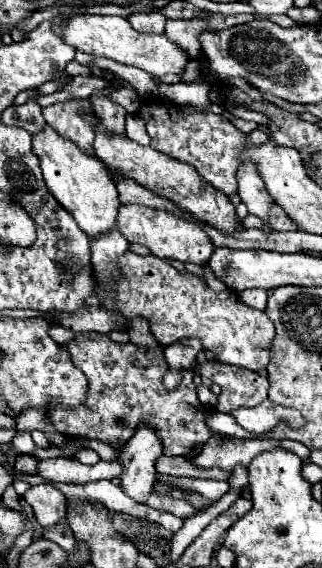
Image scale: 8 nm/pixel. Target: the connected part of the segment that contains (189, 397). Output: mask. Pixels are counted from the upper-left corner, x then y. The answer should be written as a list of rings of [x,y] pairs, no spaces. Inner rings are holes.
[[[79,334],[71,342],[63,344],[69,352],[73,364],[87,376],[87,402],[81,406],[61,406],[51,402],[47,414],[53,426],[71,438],[99,440],[109,446],[117,442],[127,444],[127,440],[137,432],[137,428],[149,426],[157,432],[165,456],[197,456],[201,448],[217,436],[207,426],[209,410],[199,404],[193,384],[193,374],[187,372],[175,390],[163,386],[163,376],[169,364],[165,362],[163,348],[147,350],[135,344],[117,344],[105,334]]]

